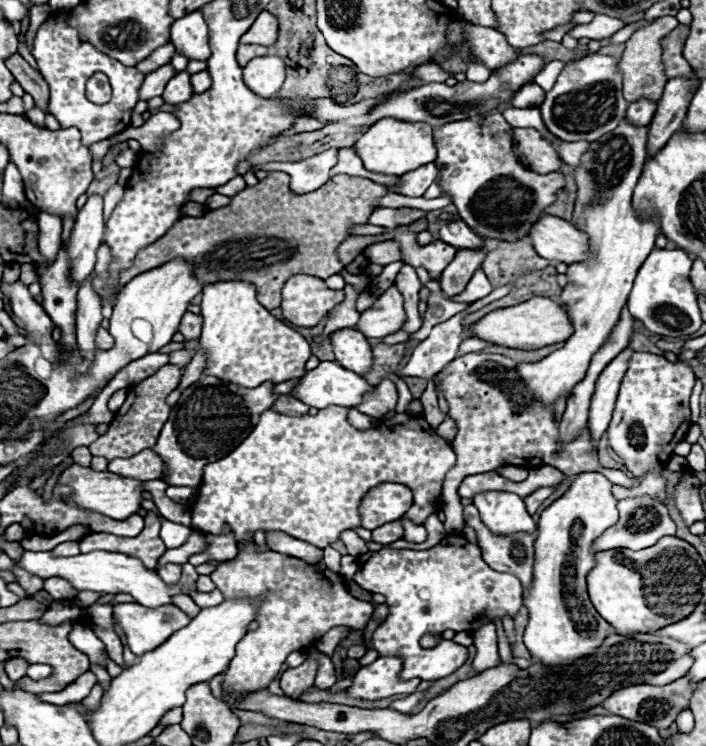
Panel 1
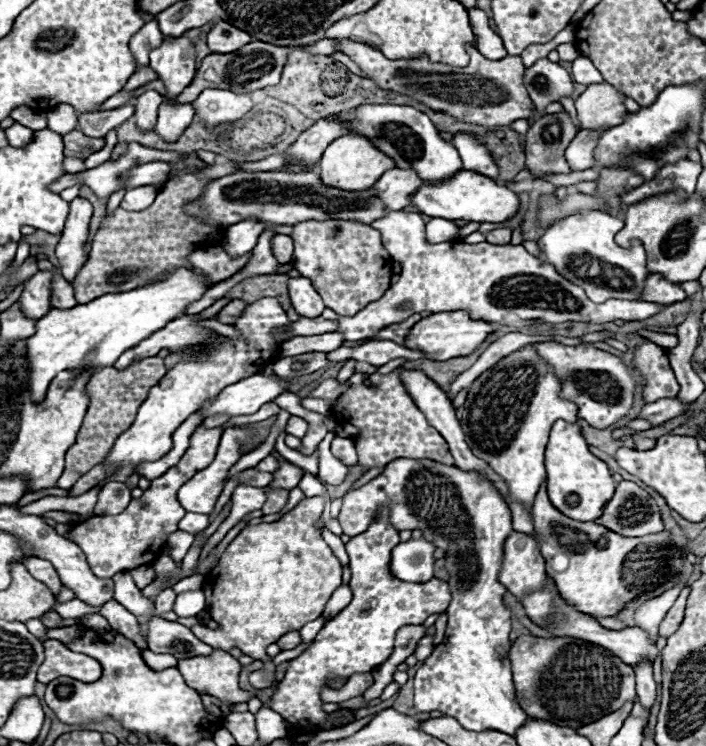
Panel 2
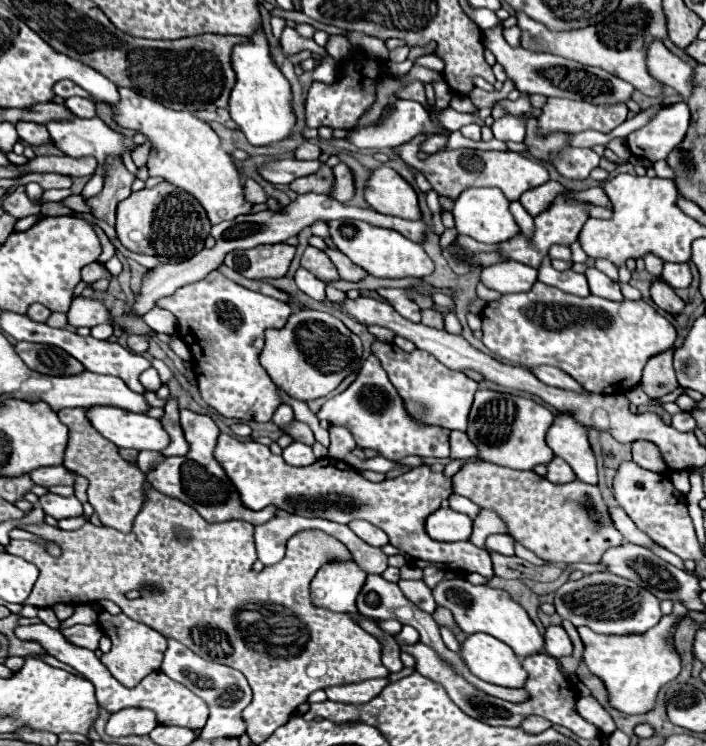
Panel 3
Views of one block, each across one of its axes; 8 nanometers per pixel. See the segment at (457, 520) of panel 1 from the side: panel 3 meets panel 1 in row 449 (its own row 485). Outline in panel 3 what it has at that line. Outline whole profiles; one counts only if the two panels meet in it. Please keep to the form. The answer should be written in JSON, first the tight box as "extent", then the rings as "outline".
{"extent":[452,460,624,564],"outline":[[[476,460],[462,464],[462,468],[452,476],[452,482],[456,494],[470,498],[480,508],[498,512],[514,540],[546,562],[598,564],[608,548],[624,542],[610,518],[600,488],[584,484],[582,480],[560,486],[538,476],[534,470],[512,470]]]}

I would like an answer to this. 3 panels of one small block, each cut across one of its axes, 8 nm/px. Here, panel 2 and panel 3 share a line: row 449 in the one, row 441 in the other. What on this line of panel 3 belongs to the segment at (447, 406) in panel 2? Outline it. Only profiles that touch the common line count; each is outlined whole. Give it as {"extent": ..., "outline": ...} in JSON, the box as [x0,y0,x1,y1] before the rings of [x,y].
{"extent":[450,430,476,460],"outline":[[[454,430],[450,434],[450,458],[460,458],[460,460],[468,460],[476,456],[476,446],[468,440],[468,436],[464,432]]]}

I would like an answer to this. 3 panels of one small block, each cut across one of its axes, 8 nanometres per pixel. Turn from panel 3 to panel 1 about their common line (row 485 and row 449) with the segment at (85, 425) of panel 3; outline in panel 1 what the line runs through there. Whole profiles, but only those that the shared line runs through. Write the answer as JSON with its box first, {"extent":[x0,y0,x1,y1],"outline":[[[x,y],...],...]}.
{"extent":[88,364,182,460],"outline":[[[164,364],[152,376],[144,378],[142,382],[132,384],[128,390],[126,402],[116,412],[114,420],[108,424],[108,430],[96,442],[92,442],[88,446],[92,456],[102,456],[106,460],[128,458],[128,456],[136,456],[138,452],[154,446],[154,442],[158,440],[160,430],[170,414],[170,408],[166,404],[166,396],[180,384],[180,378],[182,378],[182,370],[178,366]]]}

